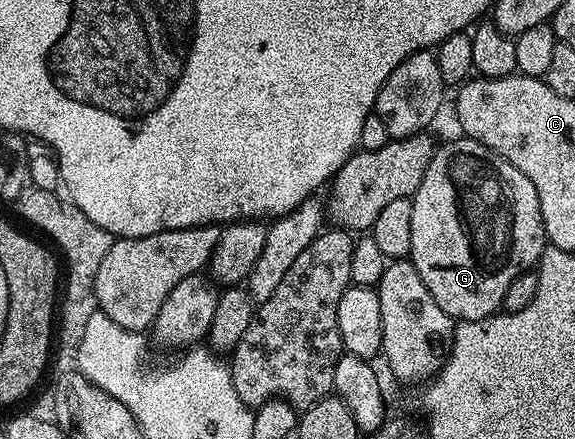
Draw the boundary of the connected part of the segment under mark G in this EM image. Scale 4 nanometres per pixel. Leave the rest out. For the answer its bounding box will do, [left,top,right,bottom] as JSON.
[410,135,546,323]

